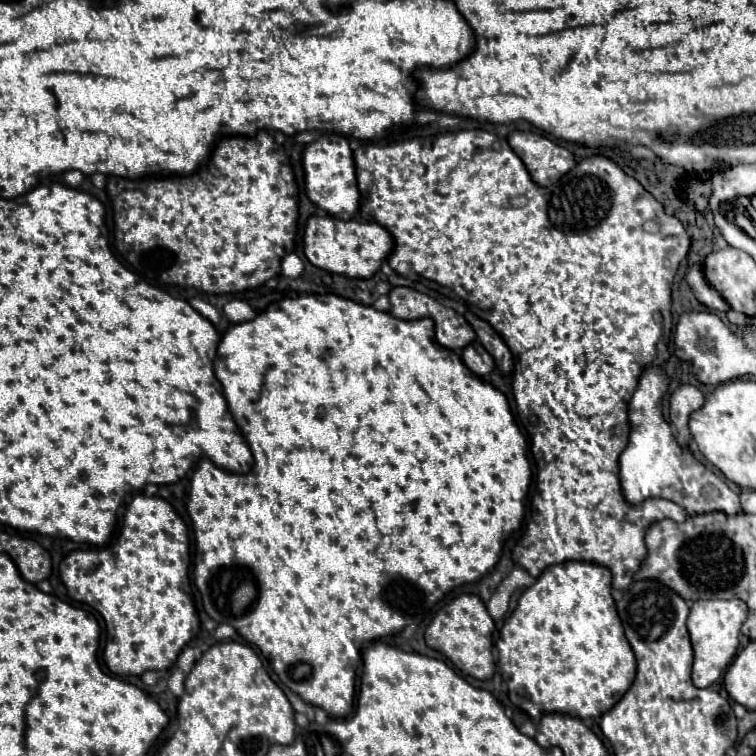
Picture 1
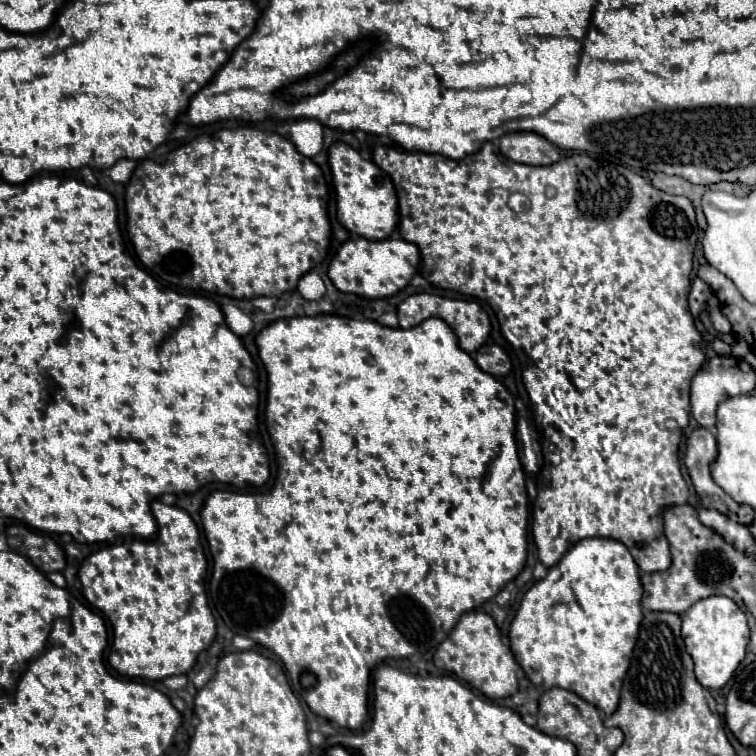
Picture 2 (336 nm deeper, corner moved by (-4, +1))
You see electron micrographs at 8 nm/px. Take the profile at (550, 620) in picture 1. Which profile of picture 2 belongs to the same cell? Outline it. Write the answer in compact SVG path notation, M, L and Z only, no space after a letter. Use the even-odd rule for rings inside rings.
M583 539L573 545L555 567L549 569L545 579L535 583L525 593L521 607L509 627L511 651L535 687L543 687L545 691L551 687L573 691L597 709L605 711L605 715L611 715L619 707L621 685L629 669L629 657L637 641L641 617L639 569L629 549L615 539Z

